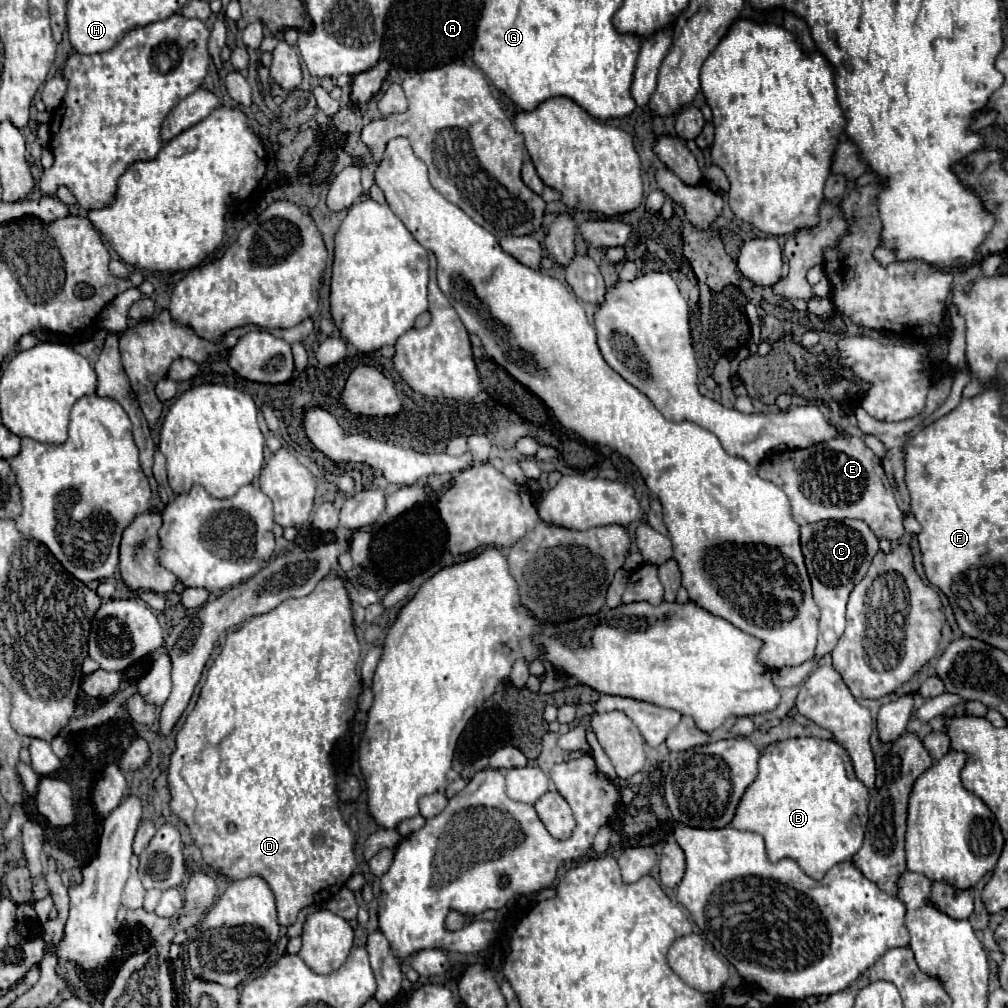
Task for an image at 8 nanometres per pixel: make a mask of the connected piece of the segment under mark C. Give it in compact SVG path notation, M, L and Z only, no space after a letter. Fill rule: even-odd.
M823 520L815 524L801 526L801 548L805 554L805 564L813 584L813 600L821 610L819 620L819 644L815 650L817 662L829 654L845 630L845 604L855 586L855 578L865 576L873 556L879 552L879 538L863 520Z

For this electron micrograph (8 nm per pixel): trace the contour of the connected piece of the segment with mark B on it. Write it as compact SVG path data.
M793 738L769 744L763 750L759 758L759 776L745 790L731 826L737 830L761 834L771 862L779 862L781 858L793 858L807 876L821 880L827 870L843 860L851 860L855 852L863 846L867 804L869 792L855 778L849 754L835 740Z

